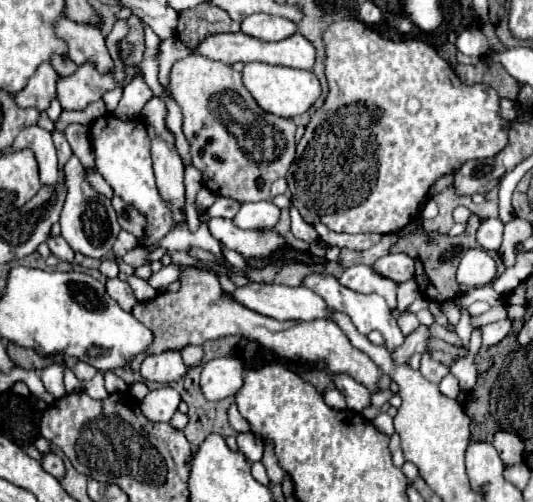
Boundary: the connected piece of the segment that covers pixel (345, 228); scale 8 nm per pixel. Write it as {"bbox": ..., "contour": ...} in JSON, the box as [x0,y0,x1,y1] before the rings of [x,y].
{"bbox":[286,20,508,234],"contour":[[[342,20],[332,24],[324,32],[326,44],[326,78],[330,94],[320,110],[312,114],[310,124],[306,126],[306,134],[298,142],[294,164],[286,174],[288,188],[292,192],[292,204],[300,210],[302,218],[308,224],[316,224],[316,218],[326,224],[332,232],[346,232],[346,234],[360,234],[360,232],[378,232],[378,234],[394,234],[400,228],[408,226],[416,216],[422,200],[426,198],[430,186],[444,174],[456,172],[464,162],[478,160],[478,158],[492,158],[502,152],[508,144],[508,122],[500,116],[500,96],[488,84],[464,84],[454,74],[450,64],[438,56],[434,47],[413,39],[392,41],[378,36],[378,32],[370,30],[366,24],[358,20]]]}

